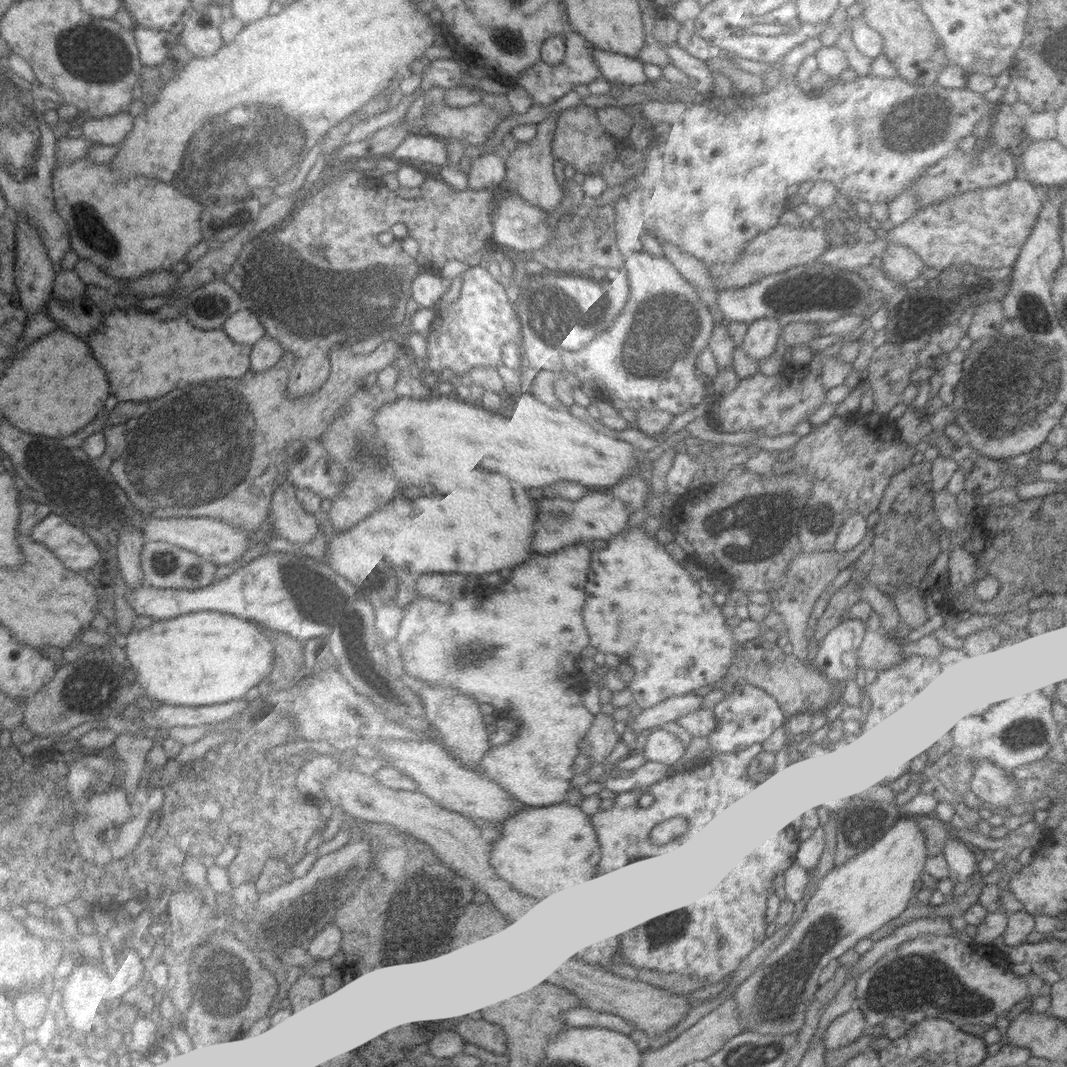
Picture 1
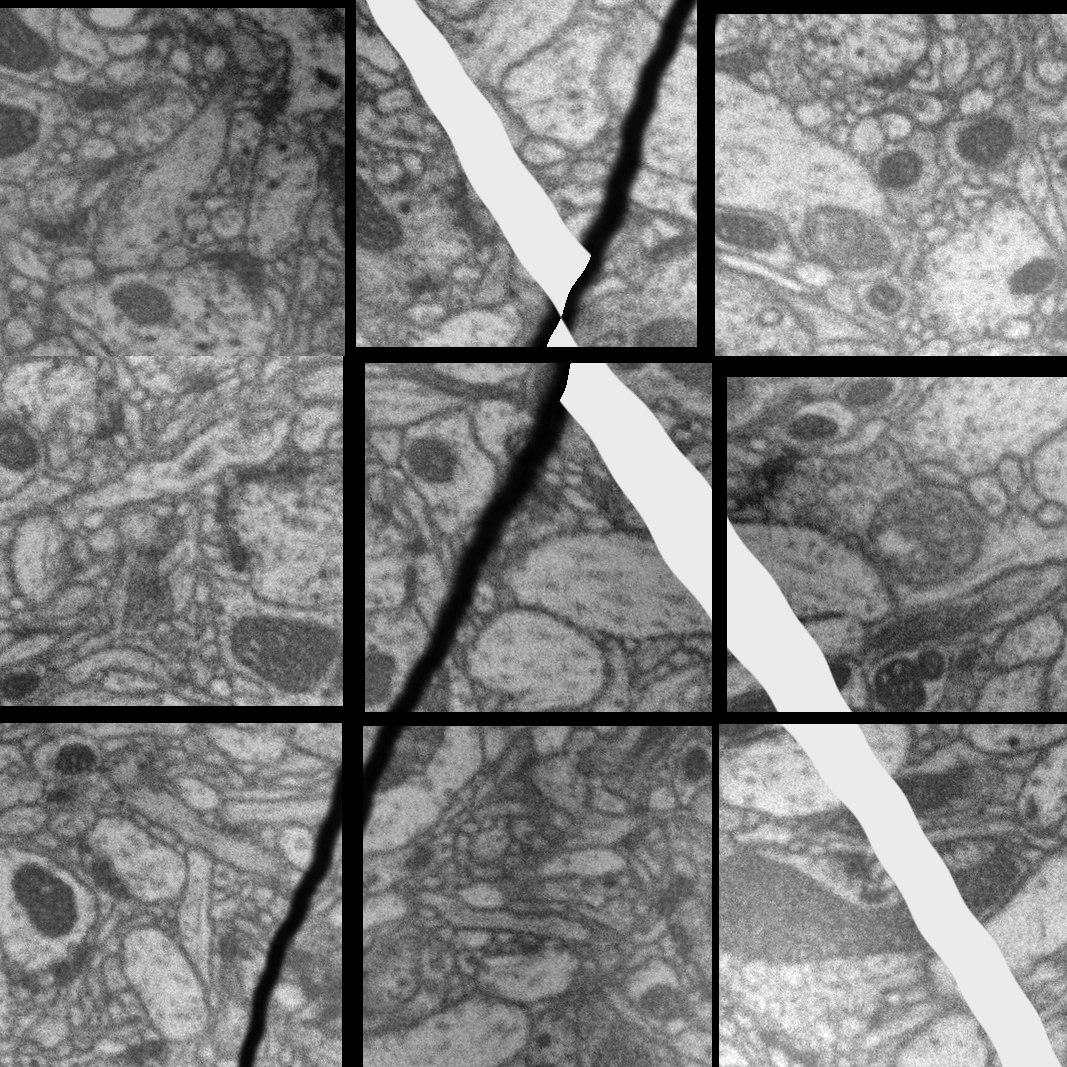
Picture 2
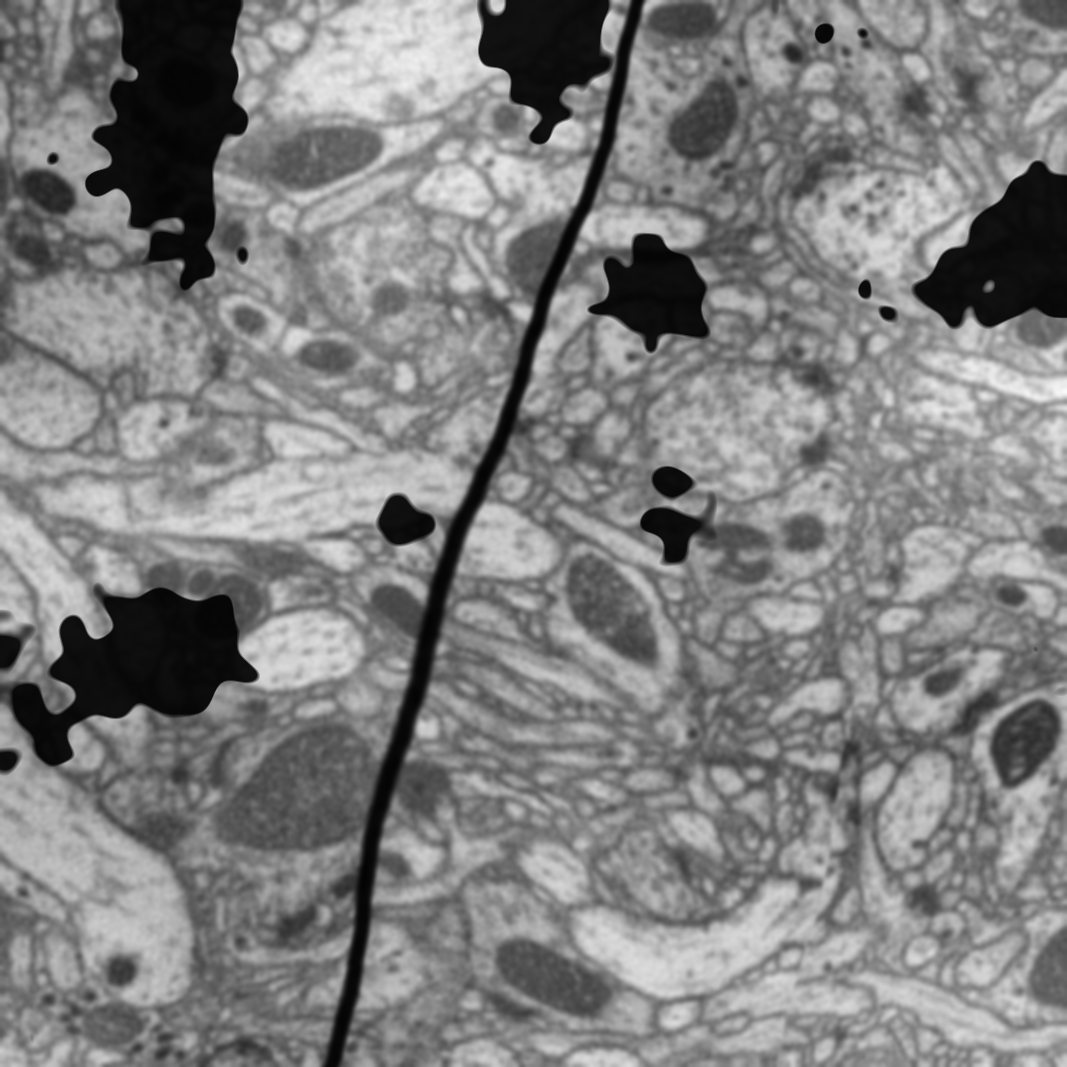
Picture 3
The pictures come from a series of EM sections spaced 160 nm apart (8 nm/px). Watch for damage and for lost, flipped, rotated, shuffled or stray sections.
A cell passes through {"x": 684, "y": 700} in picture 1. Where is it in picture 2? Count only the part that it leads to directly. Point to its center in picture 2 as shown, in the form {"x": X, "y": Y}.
{"x": 303, "y": 850}

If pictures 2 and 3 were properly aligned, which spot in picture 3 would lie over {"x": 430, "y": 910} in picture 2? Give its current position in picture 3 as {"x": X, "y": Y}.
{"x": 615, "y": 798}

